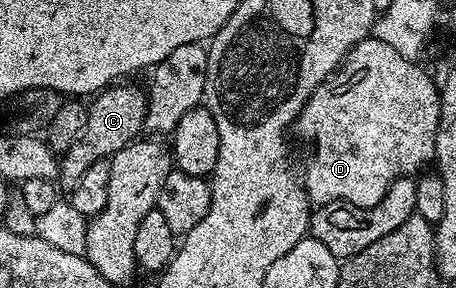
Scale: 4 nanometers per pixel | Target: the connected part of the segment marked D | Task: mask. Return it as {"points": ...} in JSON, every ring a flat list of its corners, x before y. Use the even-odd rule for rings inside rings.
{"points":[[370,35,353,45,339,69,310,95,300,112,298,129,300,125,301,135,308,140,308,178,305,176,302,184,313,206,345,201,363,209,374,207,397,179,419,174,433,162,440,118,440,90,437,82,432,82,431,75,416,64,420,63,398,55,390,43,382,43]]}

